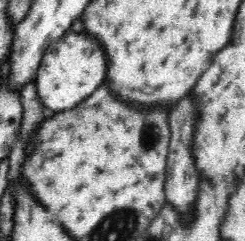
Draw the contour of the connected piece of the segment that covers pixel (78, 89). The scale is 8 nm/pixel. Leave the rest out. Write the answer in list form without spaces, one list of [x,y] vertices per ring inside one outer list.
[[[65,33],[59,40],[49,45],[45,51],[34,80],[37,97],[41,105],[51,114],[75,108],[81,100],[89,98],[105,80],[107,60],[103,48],[87,33]]]

